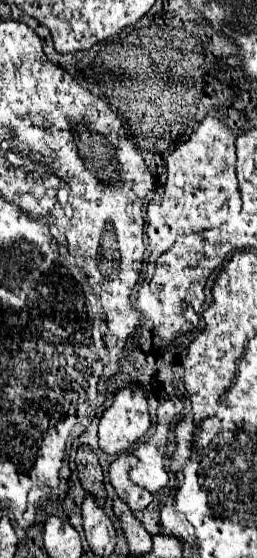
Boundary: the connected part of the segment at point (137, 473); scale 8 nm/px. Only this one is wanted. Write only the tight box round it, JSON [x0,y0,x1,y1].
[129,429,169,493]

